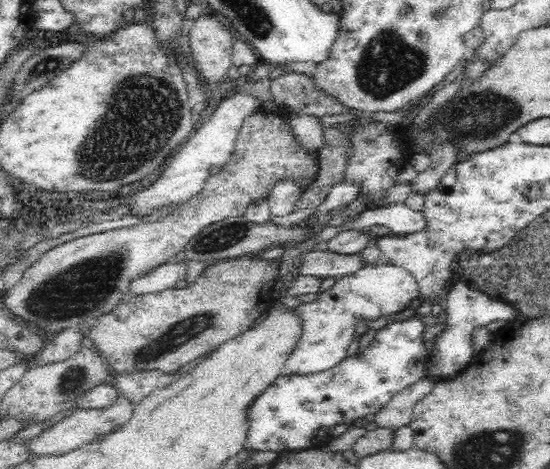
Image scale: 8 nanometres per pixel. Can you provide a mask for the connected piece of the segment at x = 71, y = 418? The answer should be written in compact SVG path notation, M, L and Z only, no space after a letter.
M118 394L110 405L104 405L104 407L94 409L74 410L69 413L66 418L42 432L40 439L36 439L36 441L32 443L32 453L64 453L70 451L70 449L74 447L80 447L82 444L97 440L98 435L103 435L105 433L110 434L114 432L116 428L124 425L133 416L134 405L135 404L125 395Z

